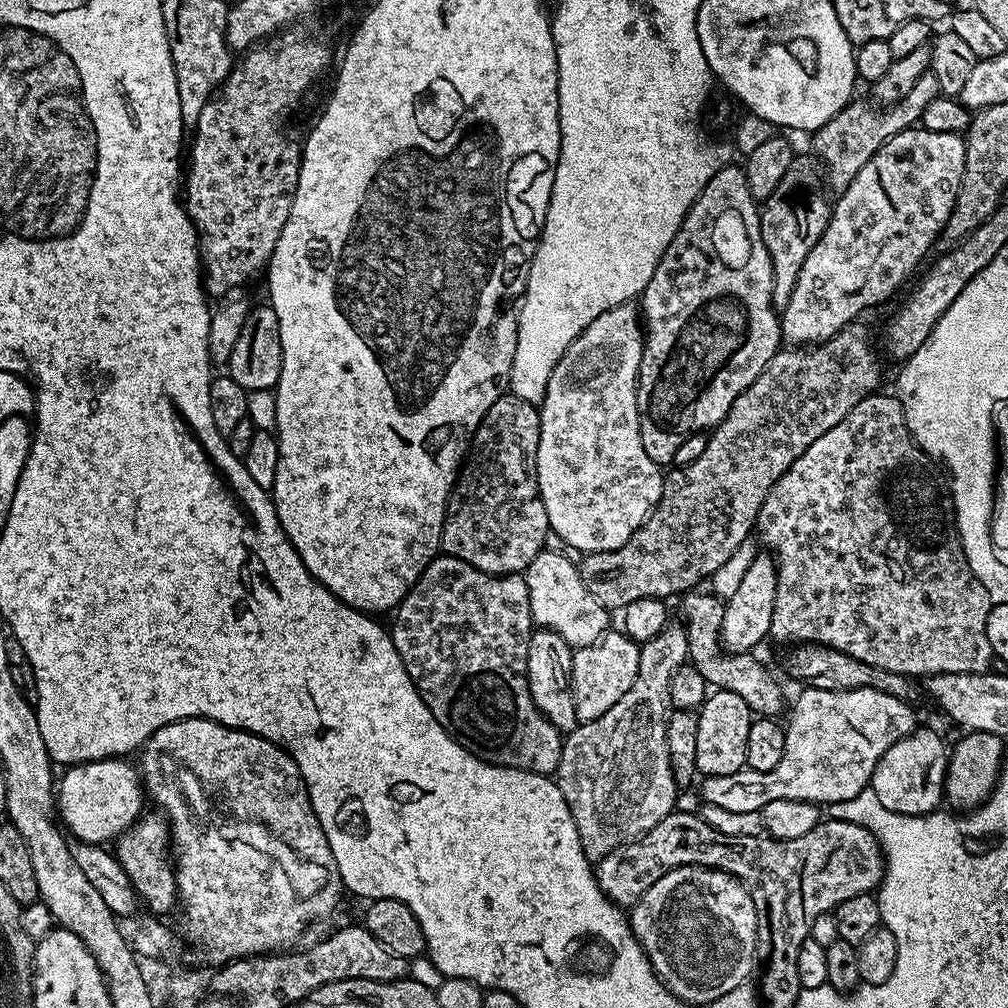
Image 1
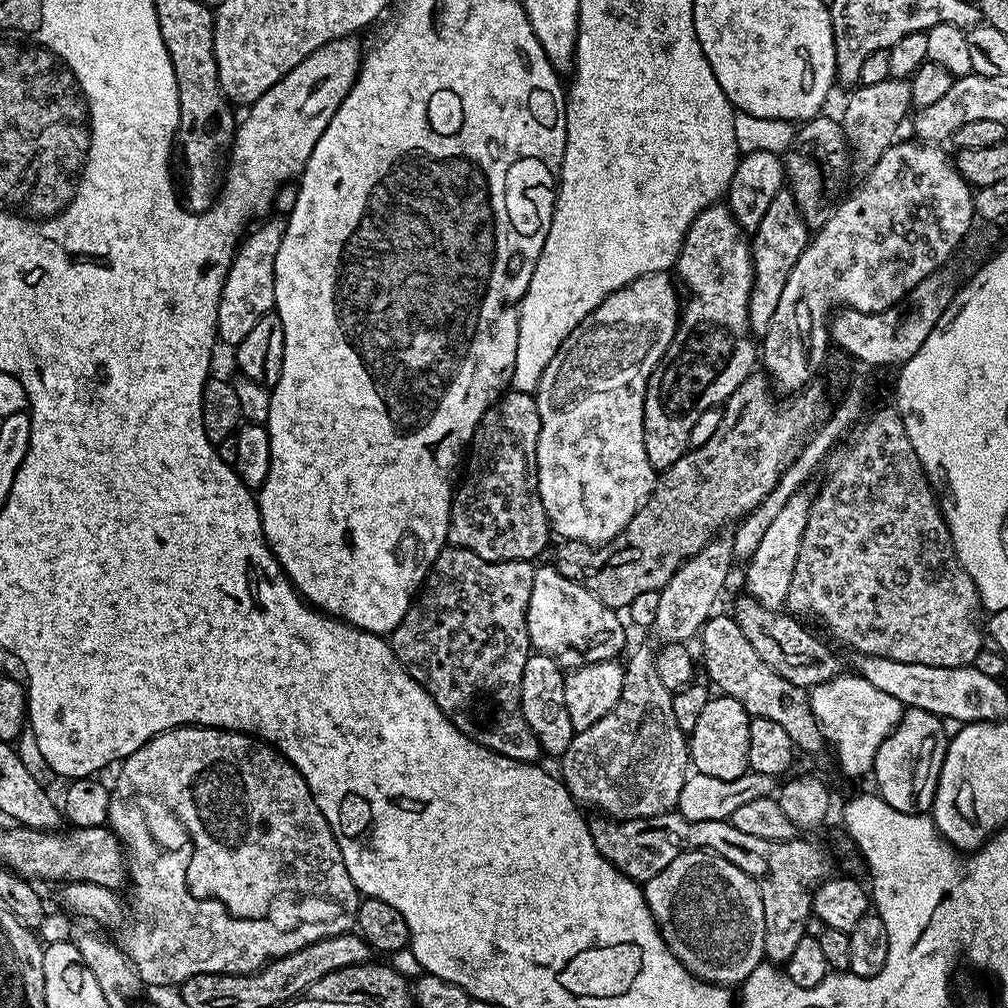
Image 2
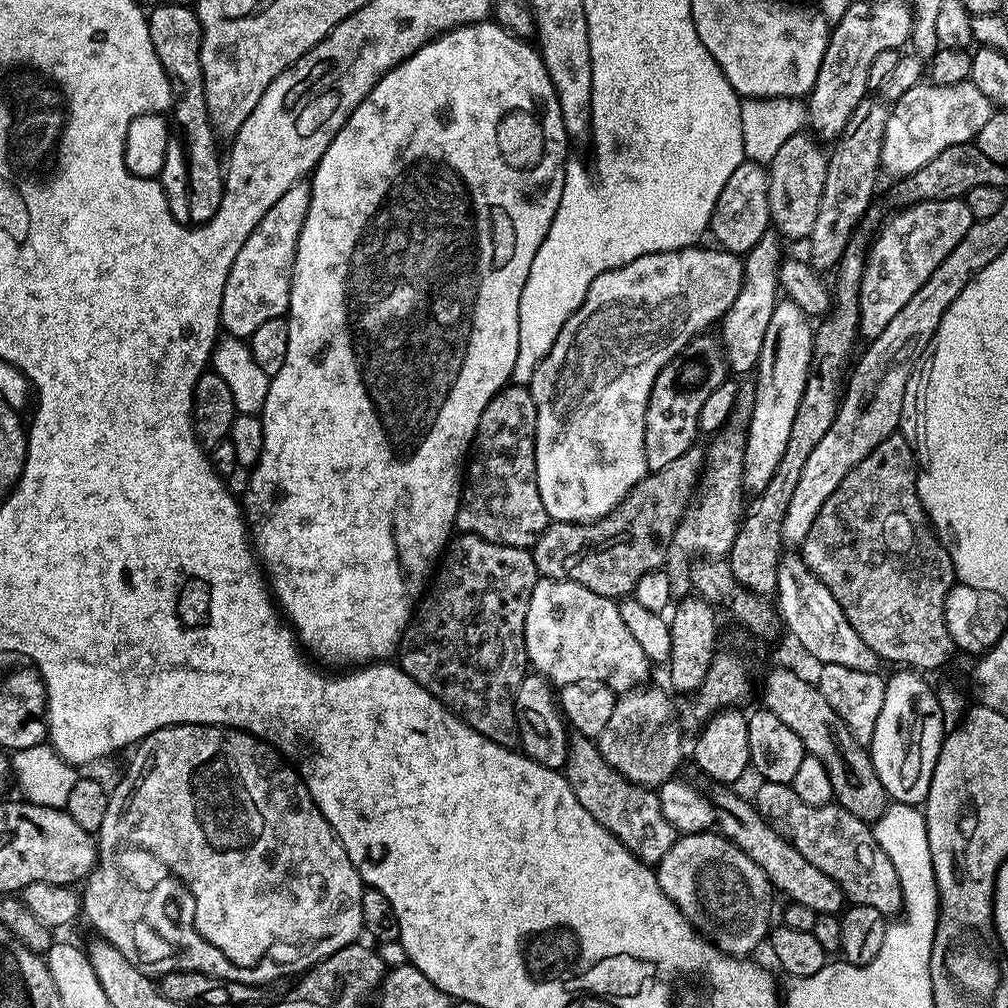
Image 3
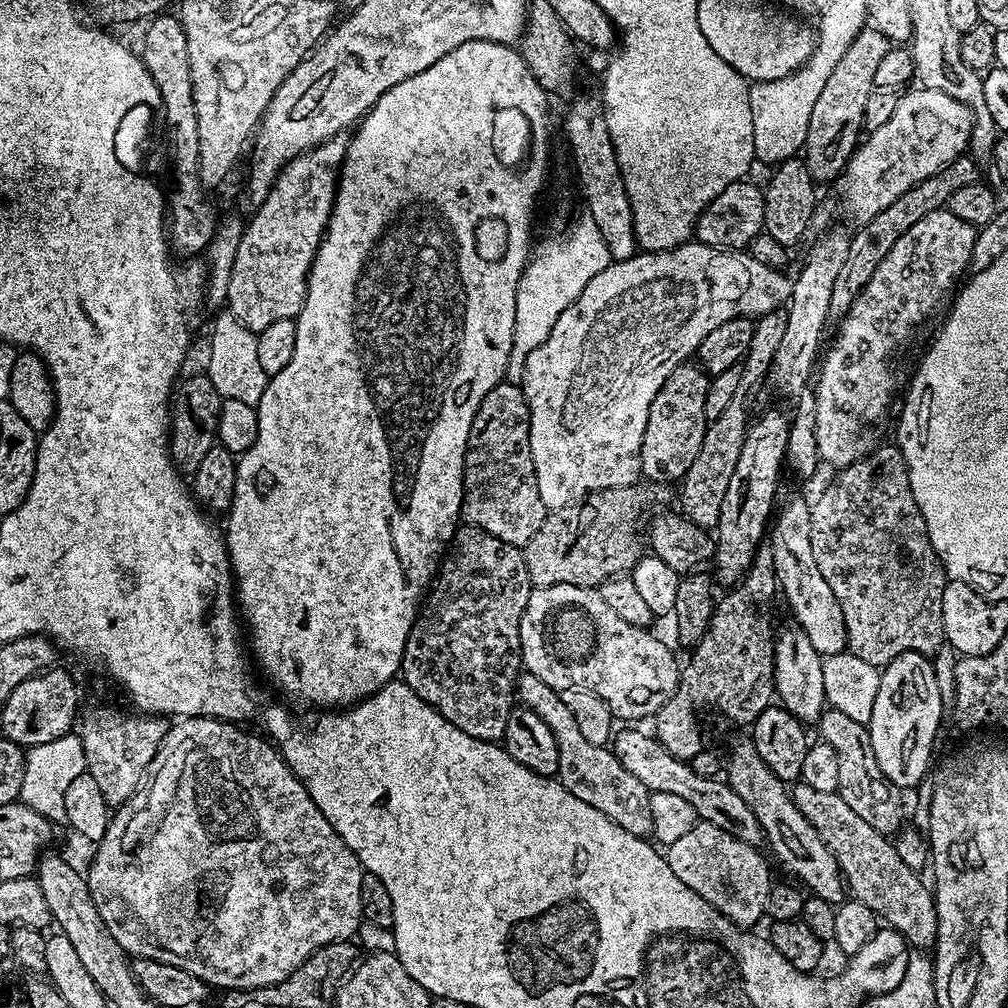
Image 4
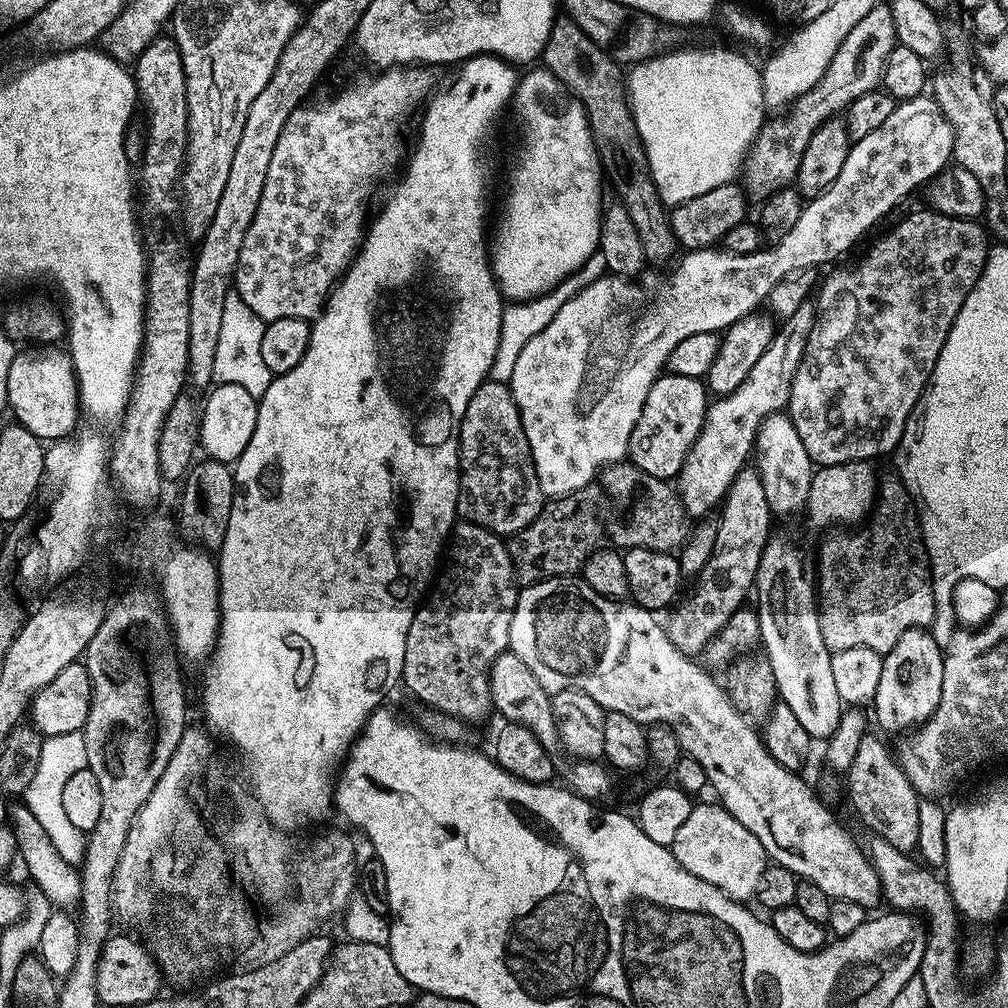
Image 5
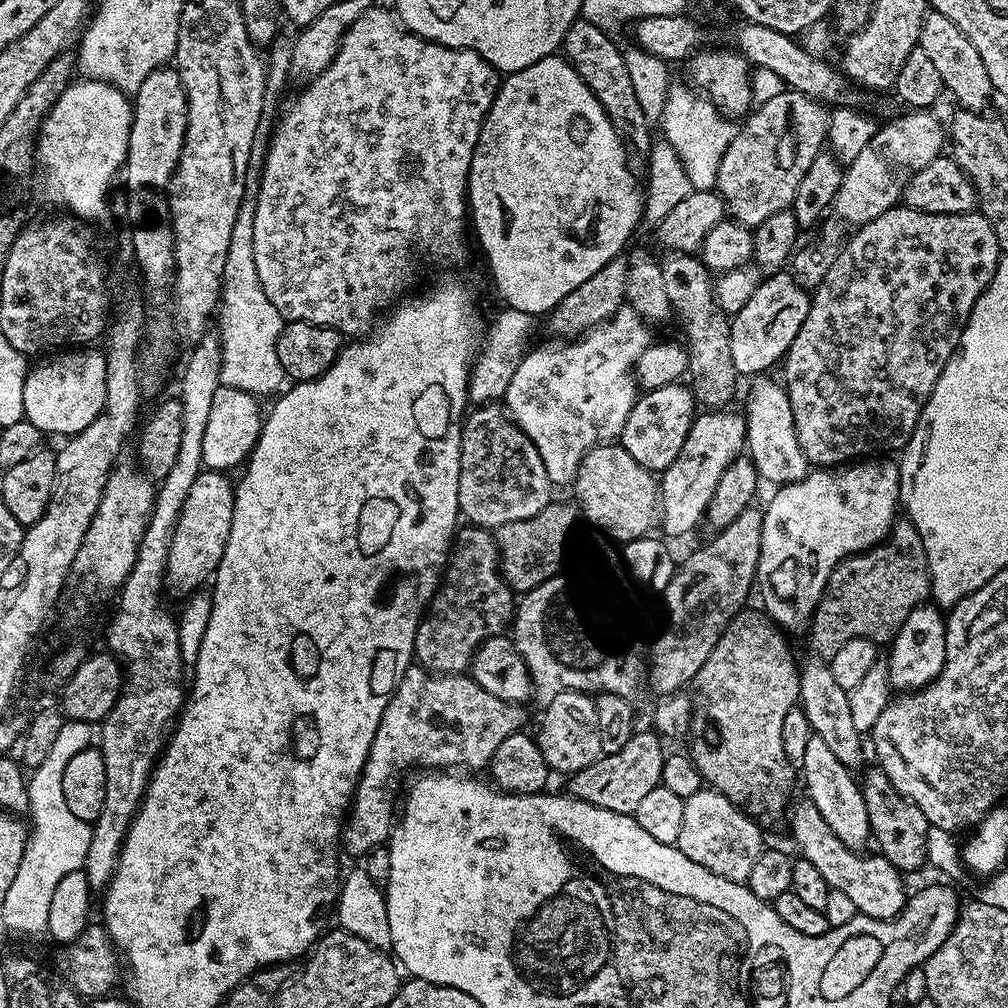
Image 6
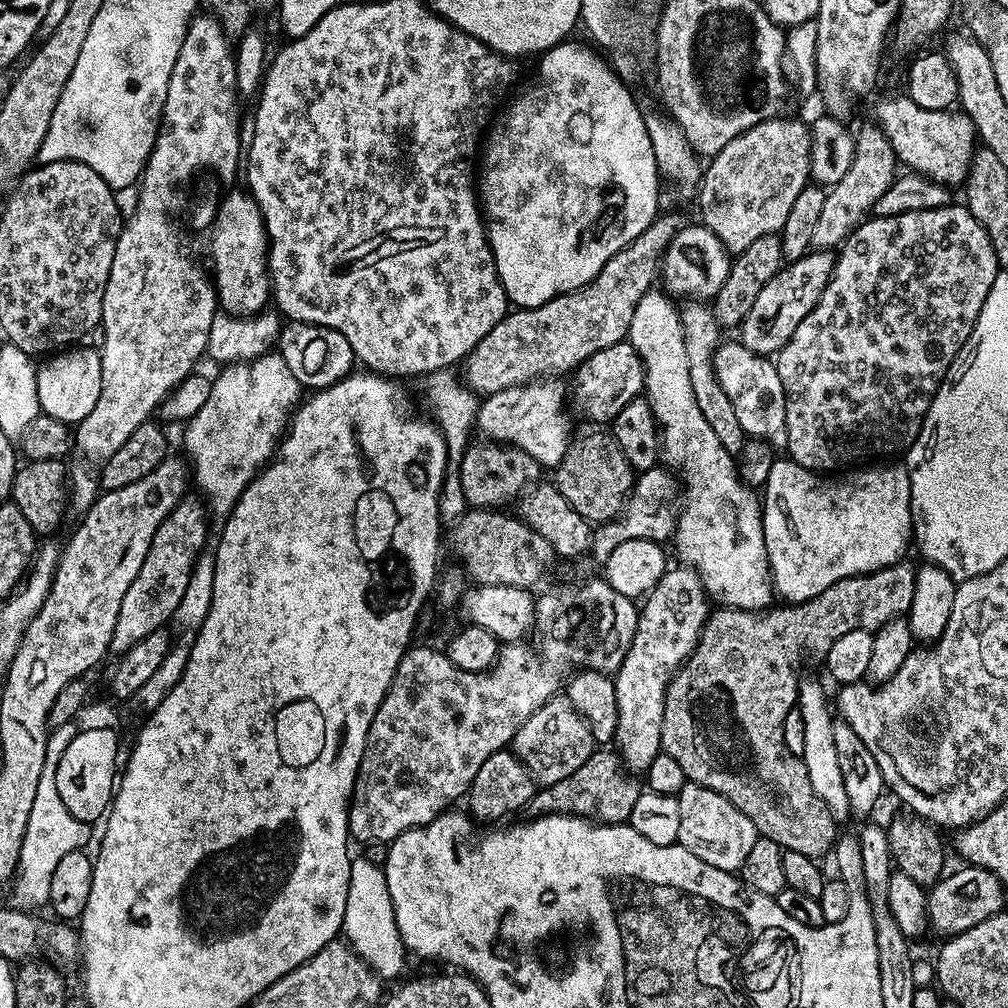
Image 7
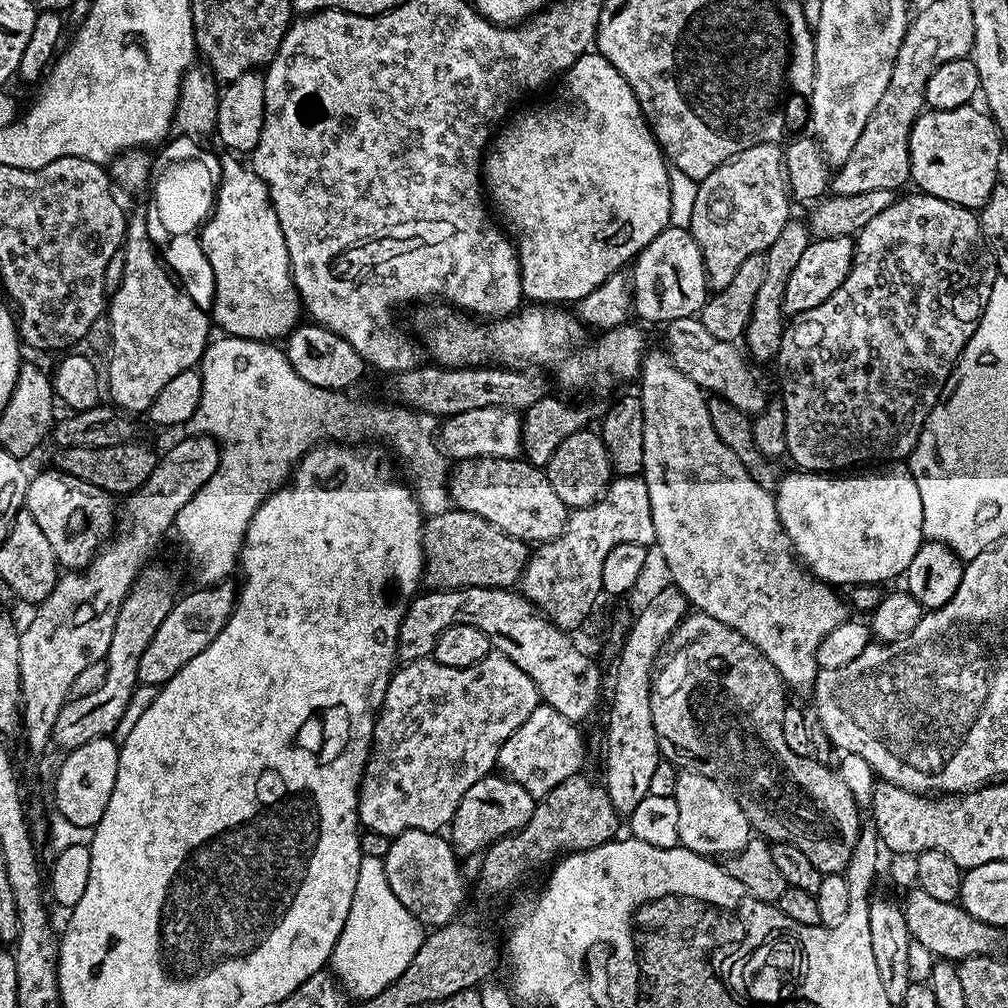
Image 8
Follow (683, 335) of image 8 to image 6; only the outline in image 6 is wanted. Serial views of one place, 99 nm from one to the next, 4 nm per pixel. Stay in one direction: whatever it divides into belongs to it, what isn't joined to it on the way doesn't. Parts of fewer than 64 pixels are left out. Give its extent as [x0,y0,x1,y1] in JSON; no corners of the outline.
[742,378,810,486]

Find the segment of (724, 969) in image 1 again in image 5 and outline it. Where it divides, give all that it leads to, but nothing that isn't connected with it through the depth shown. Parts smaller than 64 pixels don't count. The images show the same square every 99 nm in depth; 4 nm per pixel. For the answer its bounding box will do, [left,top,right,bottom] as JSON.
[670,803,770,901]

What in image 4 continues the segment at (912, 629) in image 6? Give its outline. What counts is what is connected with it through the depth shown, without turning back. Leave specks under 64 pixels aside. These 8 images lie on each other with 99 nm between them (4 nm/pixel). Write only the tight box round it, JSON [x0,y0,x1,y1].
[866,652,946,788]

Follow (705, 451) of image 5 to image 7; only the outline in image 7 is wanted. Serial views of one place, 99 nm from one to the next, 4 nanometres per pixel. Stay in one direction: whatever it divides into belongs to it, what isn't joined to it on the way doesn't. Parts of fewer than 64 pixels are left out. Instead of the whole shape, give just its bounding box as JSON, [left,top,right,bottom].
[590,466,678,562]

